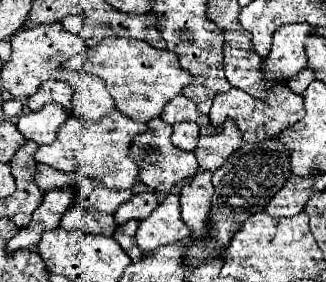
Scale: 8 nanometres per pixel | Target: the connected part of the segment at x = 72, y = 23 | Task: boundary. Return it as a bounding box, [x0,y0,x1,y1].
[61,16,83,34]

